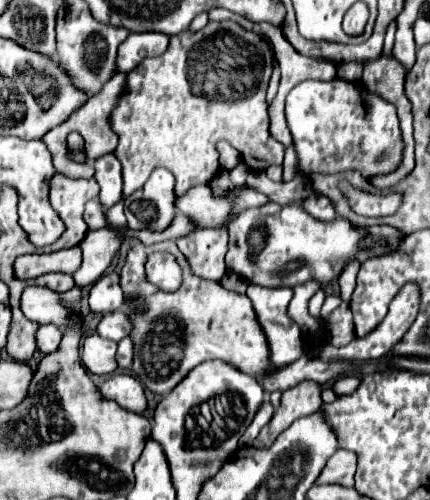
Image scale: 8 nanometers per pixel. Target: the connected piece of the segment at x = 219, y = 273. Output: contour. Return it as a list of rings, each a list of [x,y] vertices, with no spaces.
[[[227,224],[219,228],[197,228],[189,236],[179,238],[177,246],[189,260],[193,276],[221,282],[221,278],[227,272]]]

